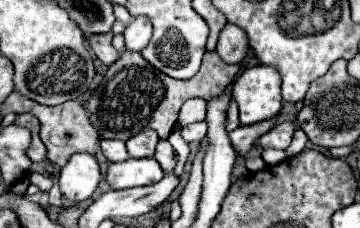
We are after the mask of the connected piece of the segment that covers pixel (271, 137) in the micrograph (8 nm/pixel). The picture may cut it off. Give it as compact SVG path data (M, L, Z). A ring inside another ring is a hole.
M279 122L273 130L269 130L267 134L263 134L255 144L261 146L261 148L285 150L285 148L291 144L293 130L295 130L295 126L293 126L291 122Z

